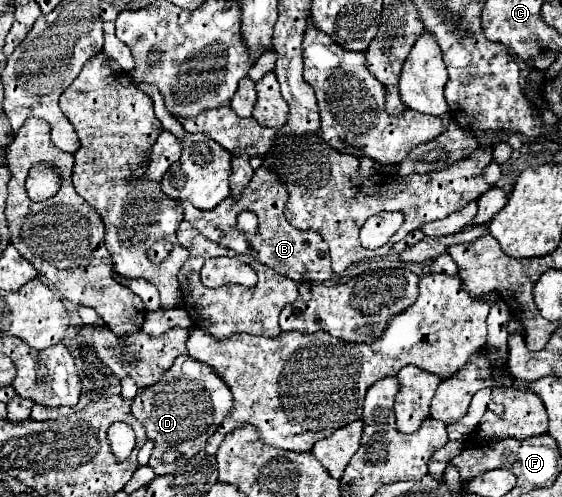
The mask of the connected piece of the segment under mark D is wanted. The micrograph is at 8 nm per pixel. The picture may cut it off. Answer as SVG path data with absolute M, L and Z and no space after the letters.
M187 354L177 356L175 364L163 374L163 378L157 384L141 390L131 402L131 414L145 426L147 438L155 442L149 466L159 476L173 474L177 468L177 464L161 462L161 454L167 446L181 450L185 458L193 458L205 450L209 432L213 432L213 428L217 428L217 424L221 424L221 420L231 412L233 396L223 378L211 366L197 362Z

